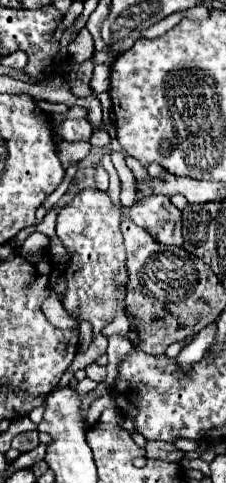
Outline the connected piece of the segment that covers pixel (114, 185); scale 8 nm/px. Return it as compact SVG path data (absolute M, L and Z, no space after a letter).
M105 152L105 154L103 154L103 160L101 160L101 164L105 166L105 170L109 175L109 194L111 194L111 198L113 198L113 204L119 205L121 204L119 198L121 192L121 182L113 162L111 162L111 156L109 156L109 152Z

